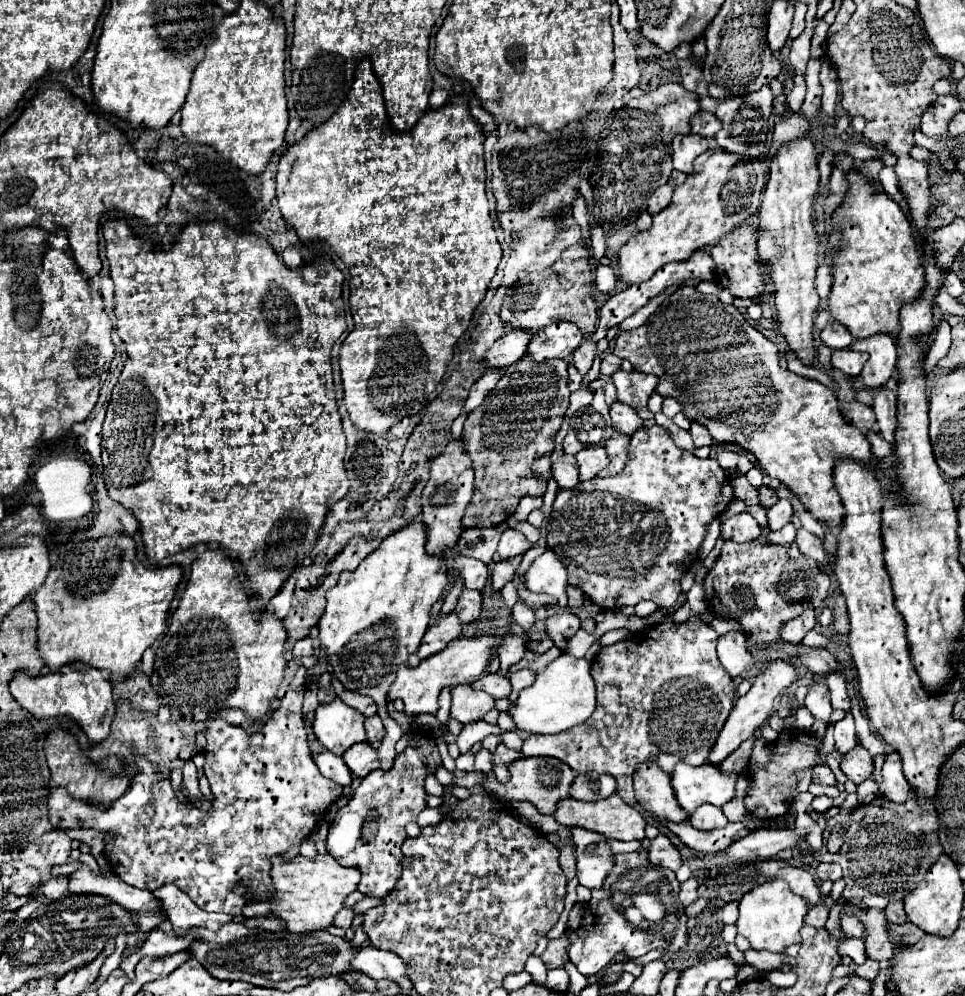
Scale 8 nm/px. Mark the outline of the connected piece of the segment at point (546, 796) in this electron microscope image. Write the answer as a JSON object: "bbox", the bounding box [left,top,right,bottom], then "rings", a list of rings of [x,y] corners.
{"bbox":[485,756,575,814],"rings":[[[521,756],[519,760],[509,764],[509,772],[511,772],[511,780],[507,784],[499,784],[491,772],[485,784],[485,790],[489,794],[493,794],[499,800],[525,800],[531,802],[541,814],[553,814],[557,810],[557,802],[569,796],[569,788],[571,782],[575,778],[575,772],[561,760],[557,758],[549,758],[549,756],[537,756],[537,758],[525,758]]]}

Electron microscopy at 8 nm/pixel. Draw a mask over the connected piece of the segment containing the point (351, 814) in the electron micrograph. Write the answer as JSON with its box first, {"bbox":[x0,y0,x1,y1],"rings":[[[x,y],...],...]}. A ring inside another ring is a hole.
{"bbox":[327,734,441,896],"rings":[[[421,734],[419,746],[407,746],[401,754],[397,754],[391,770],[369,772],[347,806],[339,808],[329,826],[327,852],[343,866],[357,866],[361,870],[359,892],[367,896],[385,896],[395,888],[403,868],[401,846],[407,838],[405,824],[415,820],[417,814],[427,808],[427,790],[423,788],[423,782],[429,774],[435,774],[439,766],[441,756],[433,738],[429,734]]]}

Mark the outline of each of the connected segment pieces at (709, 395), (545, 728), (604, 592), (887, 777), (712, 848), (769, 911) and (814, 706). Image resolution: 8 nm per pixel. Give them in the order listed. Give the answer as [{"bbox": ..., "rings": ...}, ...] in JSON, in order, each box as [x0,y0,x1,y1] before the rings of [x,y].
[{"bbox":[613,286,873,526],"rings":[[[679,286],[667,300],[661,302],[657,312],[651,314],[643,326],[621,332],[615,338],[613,354],[629,360],[639,372],[657,374],[659,394],[677,398],[683,404],[681,412],[689,420],[703,424],[715,442],[737,442],[741,448],[753,452],[765,472],[787,484],[813,518],[831,526],[841,524],[843,504],[833,486],[833,462],[841,456],[849,456],[859,462],[873,462],[865,432],[853,428],[853,424],[845,424],[837,396],[831,388],[783,370],[779,366],[777,346],[751,326],[735,306],[725,306],[713,296],[699,294],[695,286]]]},{"bbox":[511,656,595,734],"rings":[[[559,656],[543,672],[537,674],[533,686],[519,692],[511,716],[519,730],[529,734],[559,734],[583,724],[595,710],[595,684],[591,678],[591,662],[587,658]]]},{"bbox":[547,426,735,610],"rings":[[[661,426],[639,428],[631,436],[629,452],[631,460],[619,474],[579,482],[575,490],[557,492],[557,512],[563,516],[549,516],[547,546],[565,564],[569,584],[579,586],[603,610],[635,606],[639,600],[653,600],[659,608],[669,610],[677,604],[681,592],[679,580],[697,558],[709,524],[733,502],[735,492],[729,474],[717,460],[701,460],[677,448],[669,432]]]},{"bbox":[879,752,911,802],"rings":[[[891,752],[885,756],[885,764],[883,764],[883,782],[879,784],[881,796],[889,798],[891,802],[907,802],[909,794],[911,794],[911,784],[907,782],[907,778],[903,776],[901,770],[901,756],[897,752]]]},{"bbox":[663,822,741,852],"rings":[[[663,822],[663,824],[673,834],[677,834],[685,846],[699,852],[719,852],[741,838],[741,824],[727,824],[723,830],[715,830],[715,832],[697,832],[689,822],[685,824]]]},{"bbox":[737,880,807,952],"rings":[[[771,880],[763,886],[747,892],[739,902],[739,918],[737,932],[751,942],[751,948],[769,950],[769,952],[785,952],[787,946],[799,944],[799,930],[803,926],[803,918],[807,914],[807,904],[801,896],[797,896],[785,880]]]},{"bbox":[805,682,831,722],"rings":[[[815,682],[809,686],[807,696],[805,696],[805,706],[809,708],[809,712],[823,722],[831,722],[831,700],[829,700],[829,688],[825,686],[825,682]]]}]

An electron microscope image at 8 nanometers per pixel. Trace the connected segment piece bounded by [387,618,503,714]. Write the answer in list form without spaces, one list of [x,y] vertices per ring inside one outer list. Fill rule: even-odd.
[[[493,618],[481,620],[481,630],[475,630],[475,634],[471,634],[471,636],[461,636],[457,640],[451,640],[447,644],[447,648],[443,648],[441,652],[437,652],[429,658],[423,658],[417,668],[401,666],[395,682],[391,684],[391,688],[387,692],[387,698],[391,698],[391,700],[401,698],[407,714],[421,714],[421,712],[435,714],[439,710],[437,696],[443,688],[457,686],[457,684],[471,684],[473,680],[487,674],[487,668],[489,668],[491,660],[497,656],[499,644],[503,642],[501,634],[487,628],[487,626],[491,626],[491,622],[493,622]]]

